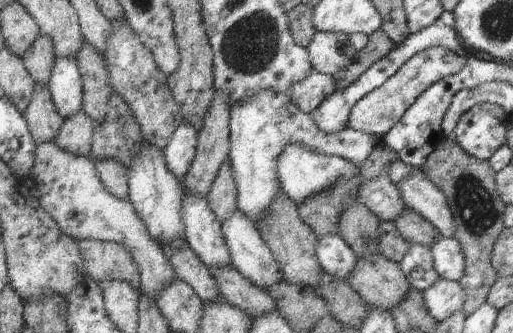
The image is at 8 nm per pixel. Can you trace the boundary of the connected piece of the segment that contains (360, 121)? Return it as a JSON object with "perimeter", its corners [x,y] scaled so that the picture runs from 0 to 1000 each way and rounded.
{"perimeter":[[[865,141],[832,144],[811,159],[776,207],[774,219],[752,237],[741,264],[717,279],[684,324],[673,384],[733,411],[749,408],[834,261],[865,231],[895,219],[906,192],[906,168],[893,168],[885,153]]]}

